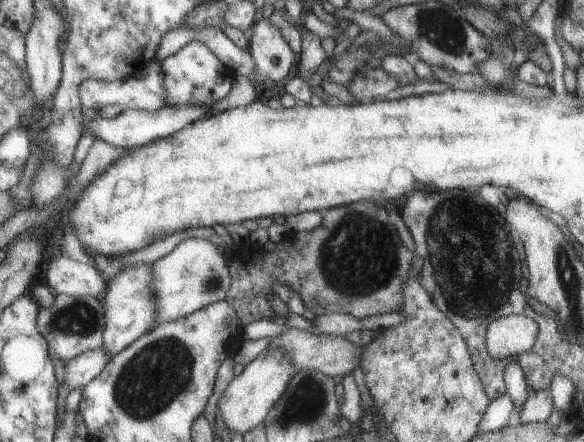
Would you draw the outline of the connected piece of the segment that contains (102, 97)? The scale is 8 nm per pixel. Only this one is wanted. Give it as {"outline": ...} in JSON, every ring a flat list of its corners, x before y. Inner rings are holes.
{"outline":[[154,59,145,67,147,75,145,78,136,80,124,78,118,82,99,82,96,80,84,80,80,85,80,103,88,111,93,112,99,107,106,105,120,105,123,110,137,109,155,112,165,105,163,83,161,82,161,63]]}

